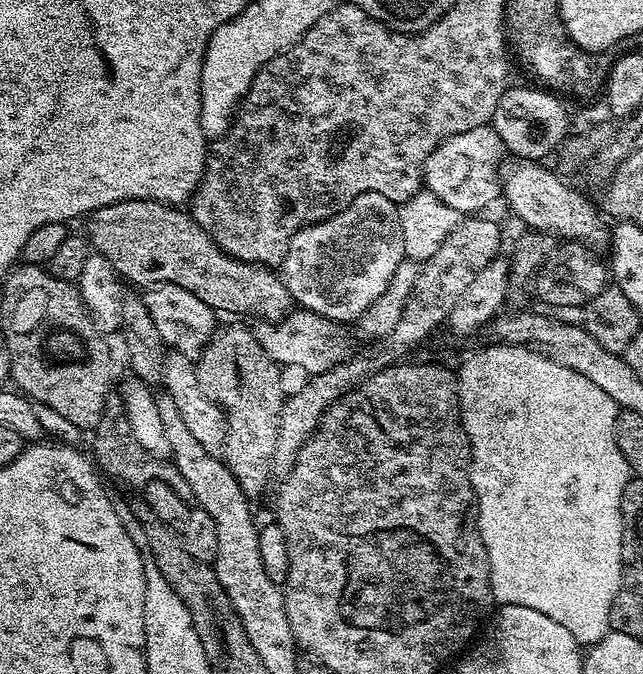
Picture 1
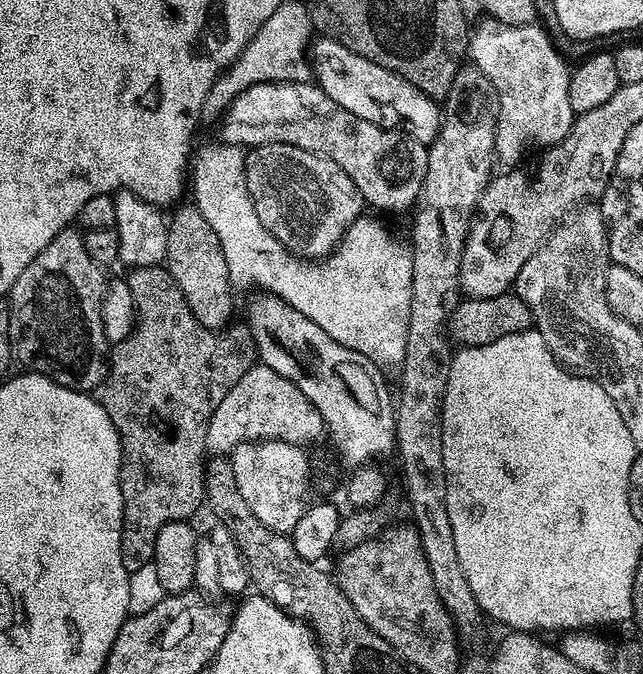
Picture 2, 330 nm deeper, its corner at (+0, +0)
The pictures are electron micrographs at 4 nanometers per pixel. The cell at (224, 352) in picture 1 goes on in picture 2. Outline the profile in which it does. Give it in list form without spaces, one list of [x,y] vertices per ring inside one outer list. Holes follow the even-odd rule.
[[[188,202],[185,208],[179,208],[177,207],[177,212],[170,216],[166,267],[178,290],[182,290],[199,324],[213,330],[223,329],[233,319],[231,316],[234,285],[230,282],[226,254],[222,254],[222,242],[218,242],[218,234],[214,234],[210,222],[202,218],[195,203]]]

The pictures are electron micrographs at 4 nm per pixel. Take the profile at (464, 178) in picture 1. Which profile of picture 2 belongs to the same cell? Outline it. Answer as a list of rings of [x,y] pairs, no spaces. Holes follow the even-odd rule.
[[[262,82],[250,86],[224,109],[219,139],[255,148],[257,144],[289,144],[333,160],[354,182],[365,205],[400,212],[415,205],[428,165],[428,149],[401,131],[363,121],[332,101],[312,82]]]

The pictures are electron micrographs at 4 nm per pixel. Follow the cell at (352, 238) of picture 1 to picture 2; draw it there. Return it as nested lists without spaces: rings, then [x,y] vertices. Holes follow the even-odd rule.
[[[257,144],[247,149],[244,157],[246,186],[258,214],[258,222],[274,234],[274,238],[289,252],[306,260],[327,258],[340,243],[348,228],[362,214],[360,191],[350,182],[346,170],[317,152],[307,152],[289,144]]]

